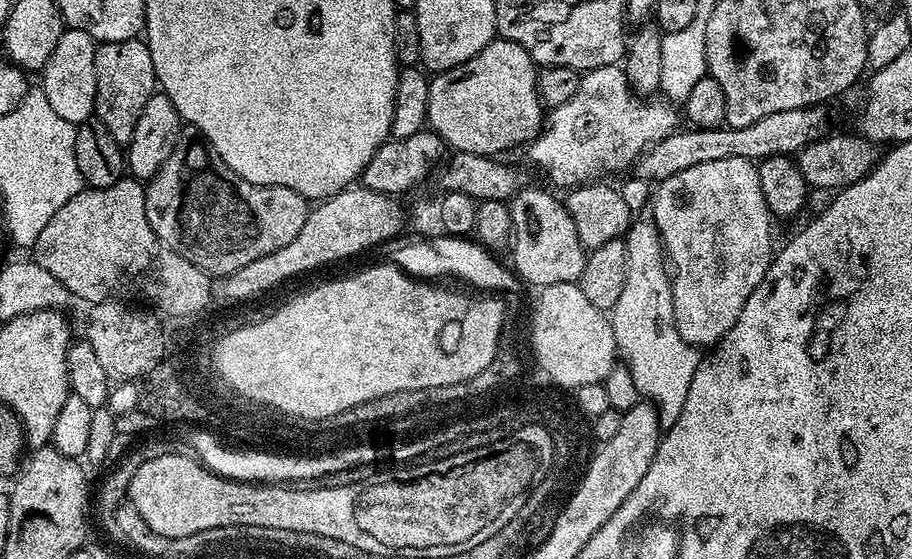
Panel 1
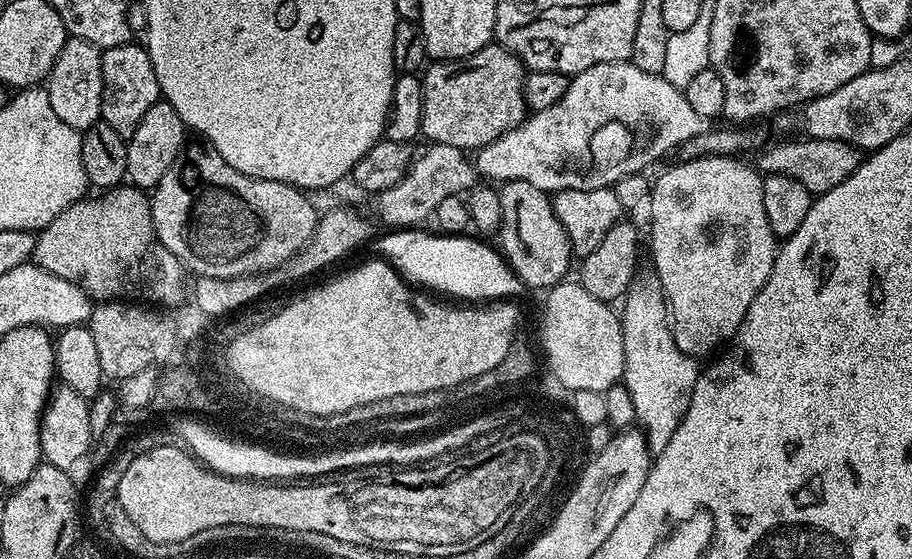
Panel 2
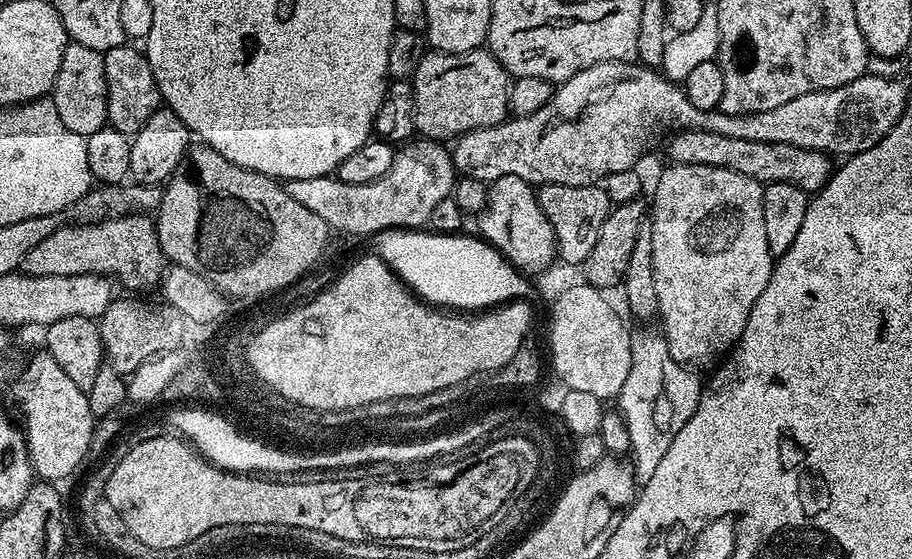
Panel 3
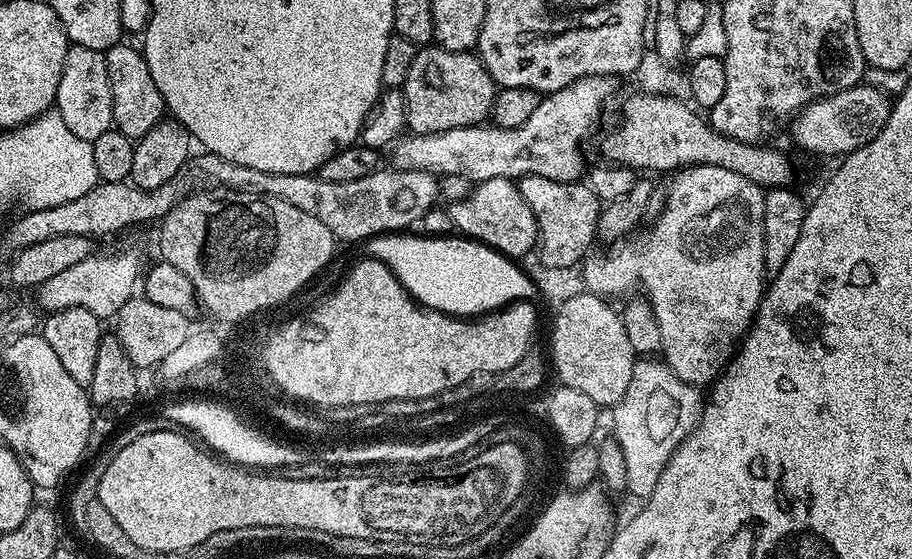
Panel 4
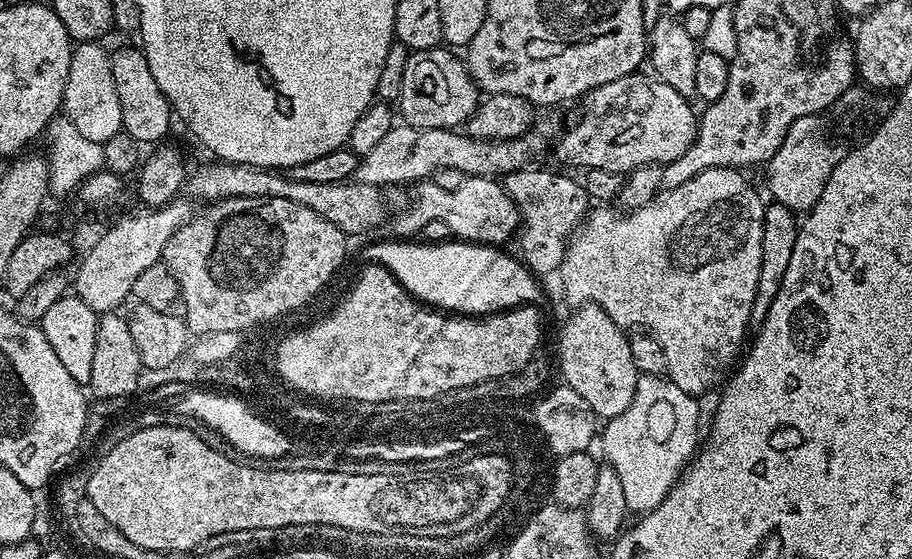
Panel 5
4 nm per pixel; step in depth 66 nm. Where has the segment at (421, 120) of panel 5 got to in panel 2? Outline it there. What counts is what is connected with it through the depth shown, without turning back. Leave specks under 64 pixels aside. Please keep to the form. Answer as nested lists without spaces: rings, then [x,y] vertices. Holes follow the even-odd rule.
[[[493,42],[461,60],[437,60],[423,69],[423,139],[463,150],[475,150],[502,138],[526,118],[524,77],[526,69],[512,52]]]

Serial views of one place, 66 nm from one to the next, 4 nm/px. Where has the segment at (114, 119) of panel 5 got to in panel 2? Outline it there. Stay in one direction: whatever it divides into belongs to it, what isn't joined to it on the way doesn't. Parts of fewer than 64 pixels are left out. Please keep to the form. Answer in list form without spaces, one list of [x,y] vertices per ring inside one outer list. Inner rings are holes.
[[[79,38],[64,41],[62,50],[48,72],[46,87],[50,106],[54,106],[54,114],[66,122],[66,126],[83,130],[94,126],[100,120],[102,110],[102,62],[101,49],[90,42]]]

